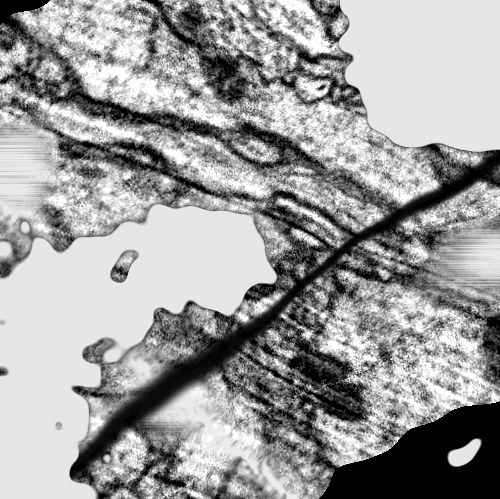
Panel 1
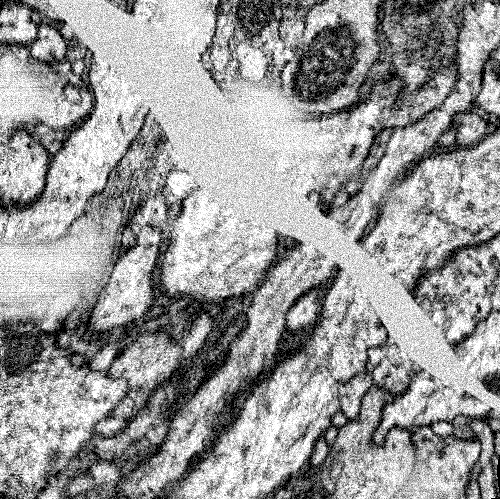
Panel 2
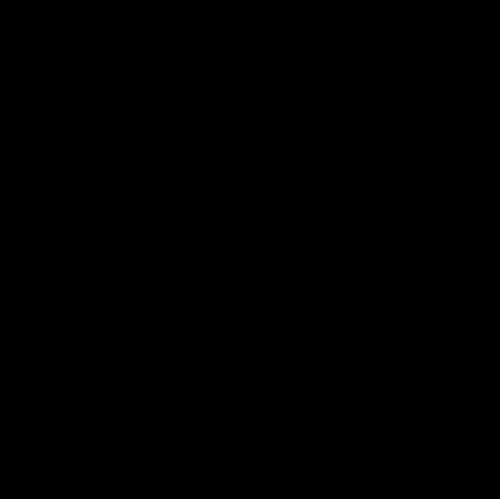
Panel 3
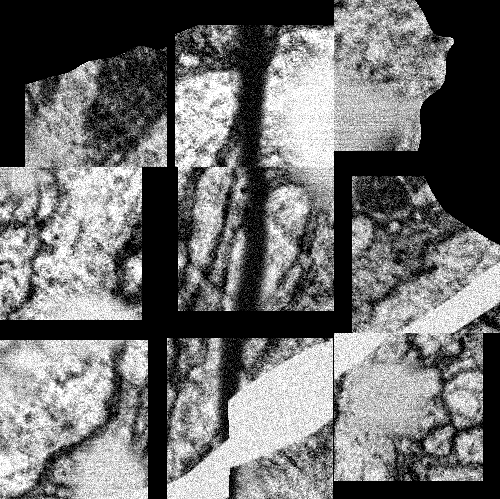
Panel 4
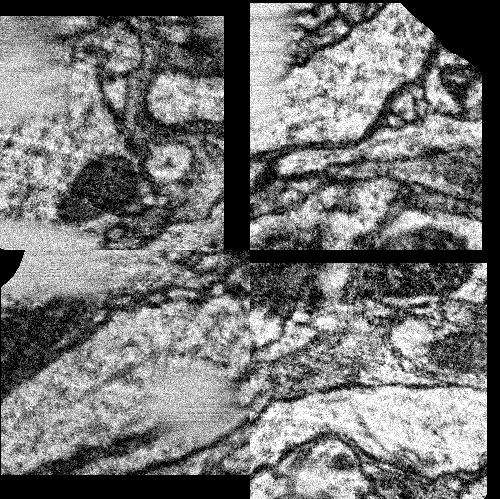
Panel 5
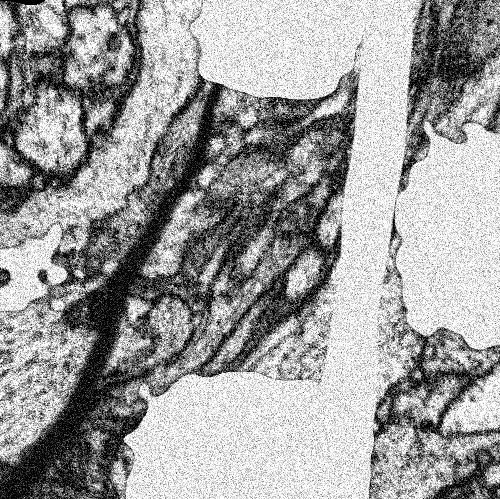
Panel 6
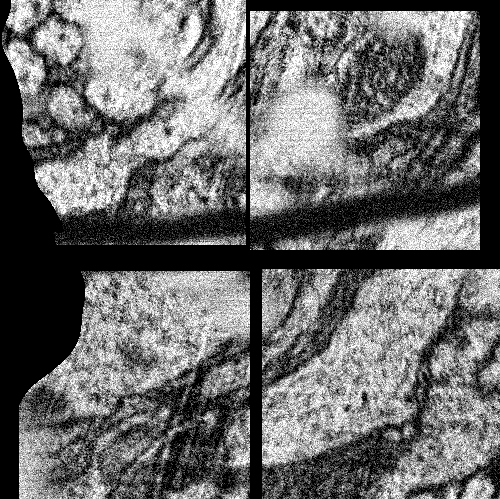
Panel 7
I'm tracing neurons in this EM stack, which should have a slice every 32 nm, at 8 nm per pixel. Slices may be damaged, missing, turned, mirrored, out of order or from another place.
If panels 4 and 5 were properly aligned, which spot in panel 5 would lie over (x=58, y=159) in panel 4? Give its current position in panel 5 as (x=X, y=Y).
(x=112, y=268)

